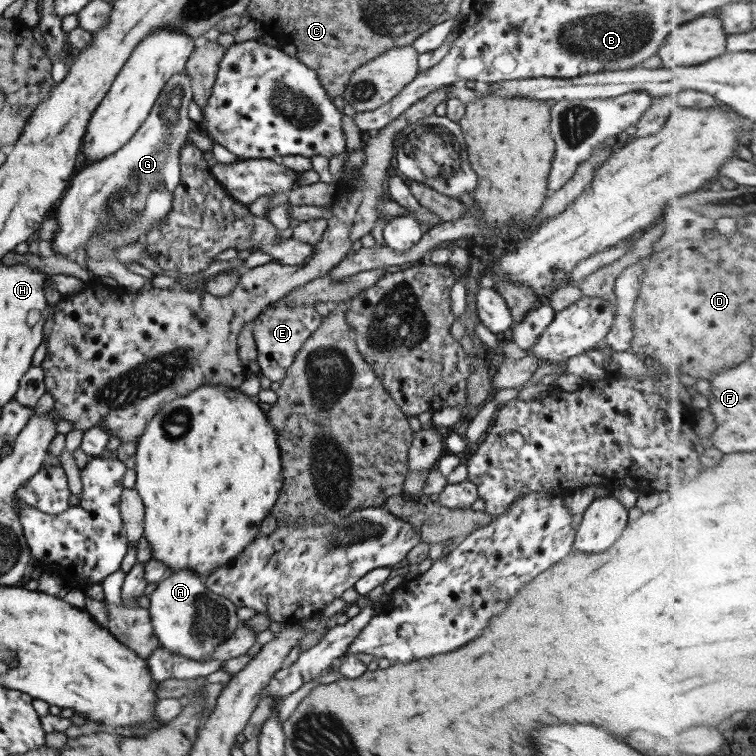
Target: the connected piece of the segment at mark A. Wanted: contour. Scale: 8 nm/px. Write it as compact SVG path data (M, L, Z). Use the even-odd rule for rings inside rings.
M187 569L169 572L155 585L148 599L146 609L150 625L160 646L194 661L208 660L212 650L241 626L241 621L235 615L235 610L239 606L210 592L201 576Z

